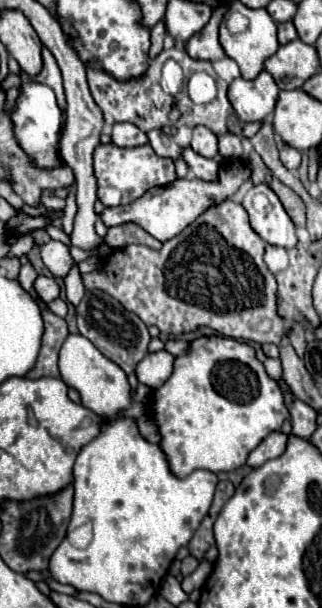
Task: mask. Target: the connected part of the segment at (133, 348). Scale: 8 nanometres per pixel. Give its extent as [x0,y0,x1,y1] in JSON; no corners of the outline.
[77,289,151,375]

